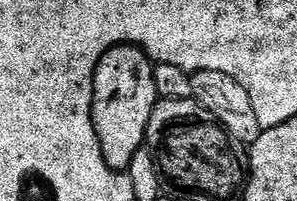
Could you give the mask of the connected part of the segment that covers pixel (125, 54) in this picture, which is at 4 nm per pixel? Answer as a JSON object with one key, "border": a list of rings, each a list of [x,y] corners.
{"border":[[[121,44],[103,55],[93,78],[91,121],[101,142],[101,154],[114,172],[126,173],[133,158],[145,147],[149,118],[159,100],[153,86],[155,64],[134,44]]]}

